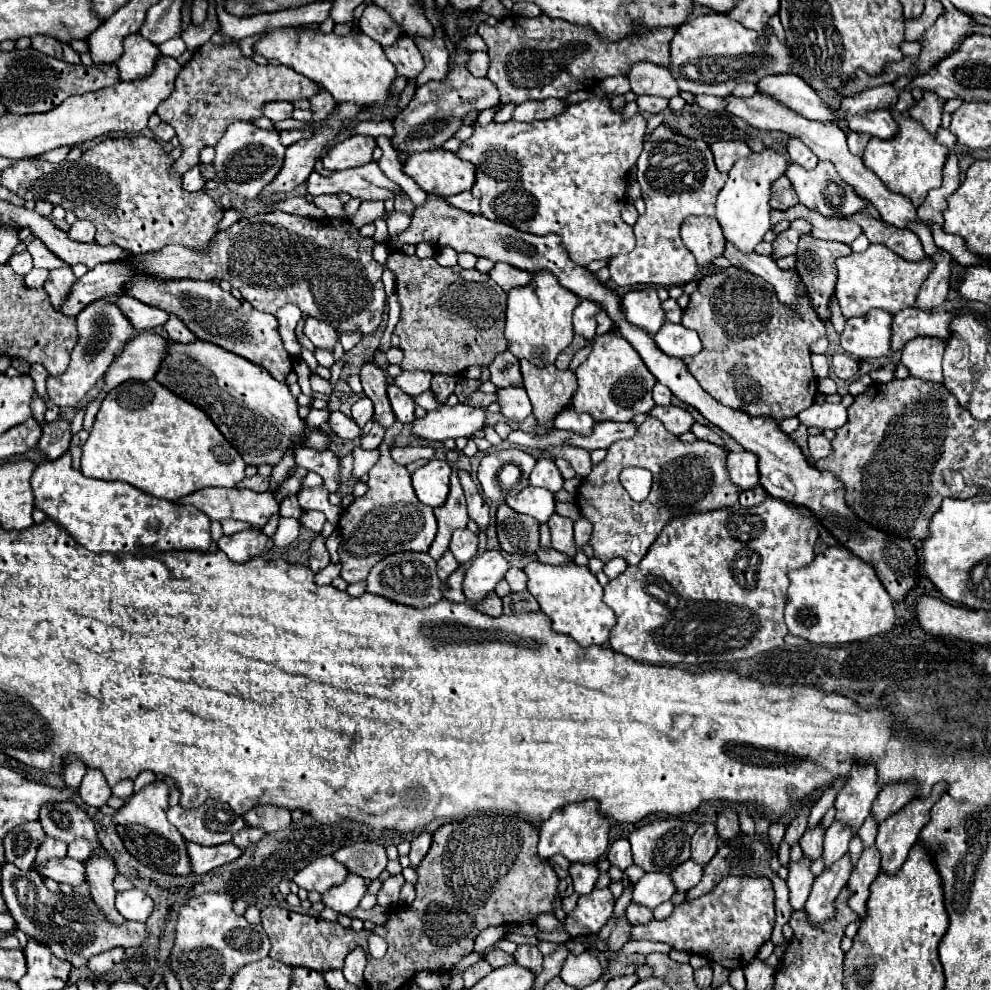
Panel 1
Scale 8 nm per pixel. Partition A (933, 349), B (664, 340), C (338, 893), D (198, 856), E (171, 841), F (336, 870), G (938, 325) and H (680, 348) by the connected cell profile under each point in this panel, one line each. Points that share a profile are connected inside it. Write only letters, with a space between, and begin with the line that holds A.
A
B H
C
D
E
F
G

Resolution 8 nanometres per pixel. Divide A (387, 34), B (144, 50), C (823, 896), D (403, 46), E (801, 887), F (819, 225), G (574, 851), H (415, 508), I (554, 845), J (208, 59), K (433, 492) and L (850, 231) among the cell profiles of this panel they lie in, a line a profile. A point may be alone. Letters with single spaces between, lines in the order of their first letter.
A
B
C
D
E
F L
G I
H
J
K

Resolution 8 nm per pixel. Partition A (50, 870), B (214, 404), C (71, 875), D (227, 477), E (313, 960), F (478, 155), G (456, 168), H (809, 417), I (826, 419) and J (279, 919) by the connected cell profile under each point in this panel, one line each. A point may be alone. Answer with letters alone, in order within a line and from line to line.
A C
B
D
E J
F
G
H I

